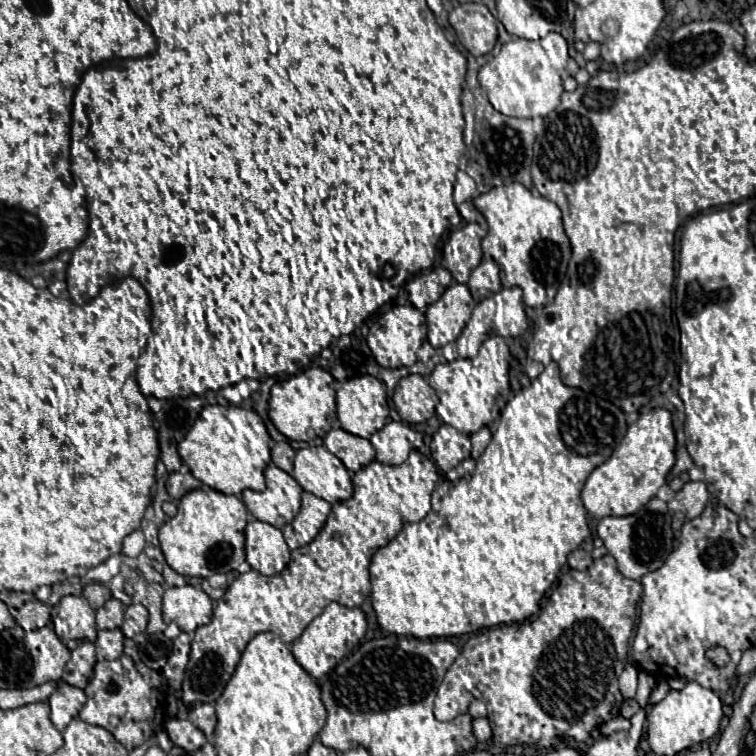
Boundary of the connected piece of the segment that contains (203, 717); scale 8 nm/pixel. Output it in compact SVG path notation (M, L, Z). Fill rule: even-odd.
M197 704L197 706L193 706L189 710L189 720L191 720L191 724L195 724L209 738L209 742L213 740L217 716L215 716L215 708L211 704Z

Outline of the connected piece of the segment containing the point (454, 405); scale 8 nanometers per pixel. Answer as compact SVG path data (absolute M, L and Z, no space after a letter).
M491 336L483 342L475 360L457 358L455 362L435 366L429 376L431 388L439 396L437 416L461 434L475 434L483 426L491 426L511 394L509 382L509 348L501 336Z

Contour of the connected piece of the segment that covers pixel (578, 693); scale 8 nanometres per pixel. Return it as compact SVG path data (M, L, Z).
M609 554L595 560L591 568L583 572L565 568L557 580L557 588L553 588L547 598L547 606L535 620L485 628L467 640L439 686L434 701L435 718L453 720L468 710L472 698L480 698L487 704L493 738L501 744L535 744L539 748L551 748L561 736L571 736L579 744L585 742L591 730L599 728L615 714L619 716L623 696L617 688L617 678L627 666L627 646L641 594L641 582L625 578L617 570L615 558Z

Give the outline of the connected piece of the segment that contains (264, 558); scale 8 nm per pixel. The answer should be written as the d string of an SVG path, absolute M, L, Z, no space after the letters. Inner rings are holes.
M251 520L245 528L245 538L247 562L253 570L265 576L275 576L287 568L291 552L279 528L259 520Z

